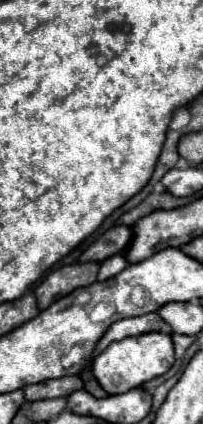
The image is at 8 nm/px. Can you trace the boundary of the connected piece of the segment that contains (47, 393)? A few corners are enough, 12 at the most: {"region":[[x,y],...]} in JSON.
{"region":[[79,376],[25,386],[27,402],[65,398],[81,390]]}

